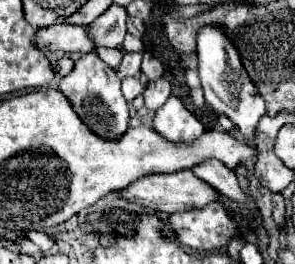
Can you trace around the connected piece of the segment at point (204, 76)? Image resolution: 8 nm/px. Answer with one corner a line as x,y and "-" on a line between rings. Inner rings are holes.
204,27
198,31
198,75
206,103
214,111
224,113
240,129
248,143
254,143
258,123
266,113
264,99
258,95
258,91
254,91
254,85
250,83
250,77
246,77
246,69
238,59
238,51
234,51
234,45
220,27

